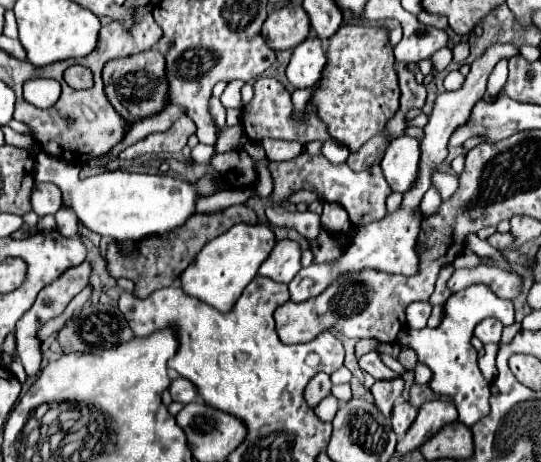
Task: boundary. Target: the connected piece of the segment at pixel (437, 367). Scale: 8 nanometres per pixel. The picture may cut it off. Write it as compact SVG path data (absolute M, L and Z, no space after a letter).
M474 283L458 293L452 293L452 297L448 297L448 301L444 305L442 323L436 329L430 329L430 327L420 330L404 328L402 333L398 333L398 341L396 341L400 347L412 349L418 357L418 363L424 363L432 371L432 379L428 381L428 387L438 397L448 397L458 409L458 421L468 427L472 427L476 421L480 421L484 415L490 413L490 405L488 405L490 389L478 369L476 349L470 343L474 327L486 317L496 317L503 325L514 323L512 301L500 299L484 283Z

